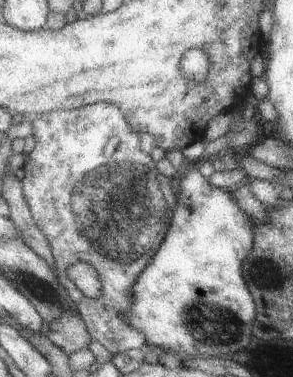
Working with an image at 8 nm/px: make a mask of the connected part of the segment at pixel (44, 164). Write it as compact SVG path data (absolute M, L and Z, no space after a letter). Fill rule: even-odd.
M93 102L72 110L51 110L36 115L31 125L35 144L25 154L24 177L20 182L34 224L49 242L58 283L69 294L90 339L103 345L111 356L127 349L139 349L144 343L143 334L128 326L122 315L132 302L130 287L134 279L149 263L169 229L175 206L173 180L161 175L156 161L141 151L138 133L131 129L121 110L112 103ZM76 261L88 263L95 269L101 284L101 295L97 298L87 298L65 275L65 269Z

